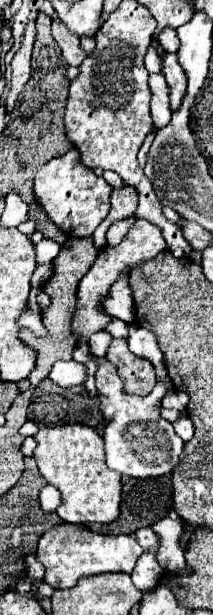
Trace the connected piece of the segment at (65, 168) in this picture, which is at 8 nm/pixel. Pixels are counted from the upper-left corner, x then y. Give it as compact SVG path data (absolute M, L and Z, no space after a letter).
M75 148L65 156L57 156L43 164L35 174L35 198L39 206L69 238L85 238L95 232L109 212L111 190L113 188L103 178L95 176L93 170L81 164Z

